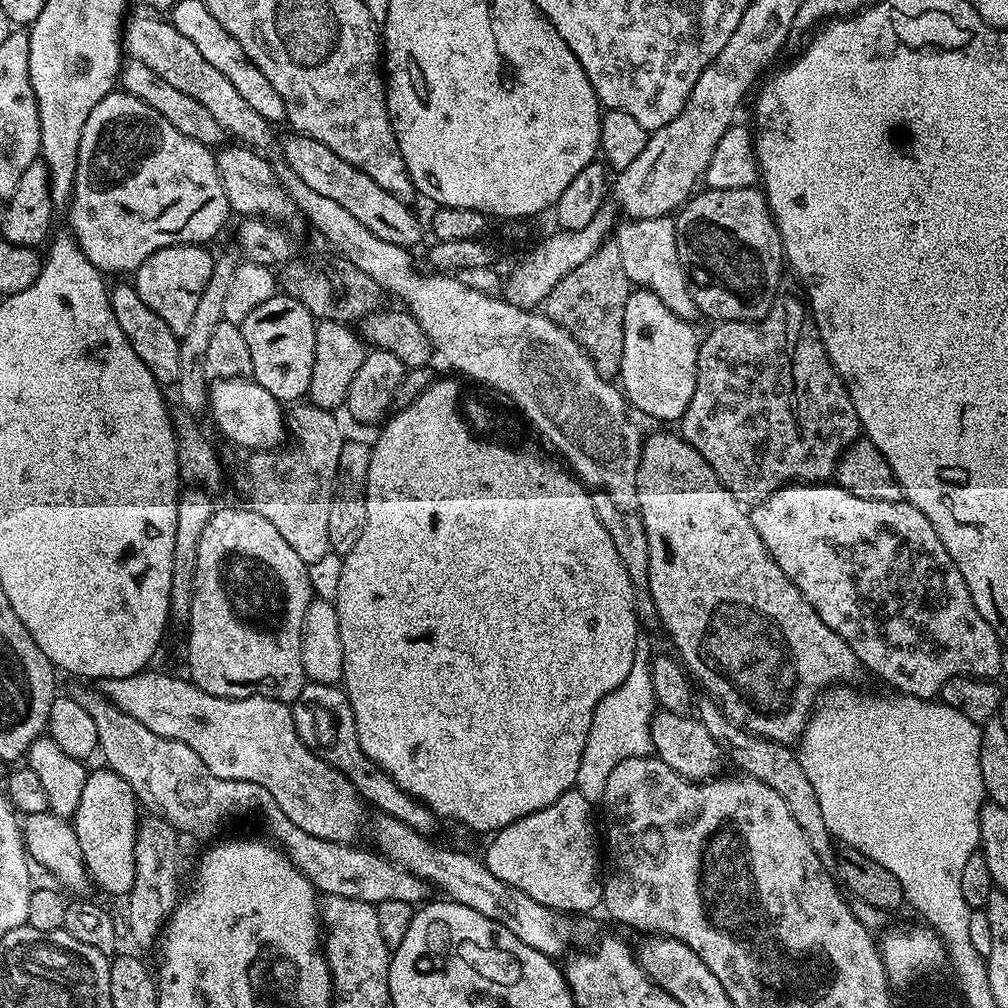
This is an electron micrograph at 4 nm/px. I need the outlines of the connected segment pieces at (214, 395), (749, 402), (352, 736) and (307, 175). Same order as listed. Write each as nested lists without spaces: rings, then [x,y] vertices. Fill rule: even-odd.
[[[231,376],[228,380],[217,379],[208,389],[207,407],[212,408],[211,423],[224,436],[229,436],[236,444],[247,450],[267,450],[278,448],[286,440],[286,412],[281,401],[262,390],[256,381],[242,376]]]
[[[777,295],[776,300],[770,306],[770,310],[760,320],[726,320],[715,325],[716,328],[708,337],[700,340],[698,350],[698,374],[696,375],[696,385],[694,386],[694,398],[690,398],[690,406],[686,406],[684,415],[678,421],[679,435],[684,441],[718,474],[720,482],[735,494],[737,500],[745,506],[755,506],[760,501],[765,500],[770,494],[774,494],[785,484],[793,482],[803,482],[806,484],[818,484],[828,482],[835,477],[836,464],[840,460],[840,455],[850,447],[861,435],[862,429],[860,419],[854,410],[854,402],[848,393],[848,387],[844,385],[844,377],[840,376],[830,362],[826,354],[826,346],[818,334],[816,321],[812,319],[811,311],[803,299],[796,296]]]
[[[305,683],[296,700],[291,701],[294,726],[298,736],[308,749],[330,766],[338,769],[350,781],[365,801],[378,808],[379,813],[398,818],[406,826],[423,834],[432,834],[438,823],[435,812],[431,812],[421,800],[415,800],[390,774],[386,774],[362,750],[358,742],[358,726],[354,726],[354,710],[343,687],[335,684]]]
[[[288,134],[284,140],[282,160],[294,170],[294,174],[298,174],[298,178],[302,178],[302,182],[306,182],[306,186],[310,186],[310,190],[338,202],[338,206],[346,206],[346,210],[350,210],[350,214],[354,214],[354,218],[358,218],[358,222],[362,222],[362,226],[366,226],[370,234],[378,234],[382,242],[394,242],[412,250],[423,238],[424,232],[426,236],[425,225],[424,228],[420,225],[419,218],[408,209],[409,205],[405,201],[382,190],[382,186],[378,186],[378,182],[374,182],[370,174],[346,162],[346,158],[338,158],[338,154],[330,150],[330,146],[322,146],[322,142],[309,136]]]

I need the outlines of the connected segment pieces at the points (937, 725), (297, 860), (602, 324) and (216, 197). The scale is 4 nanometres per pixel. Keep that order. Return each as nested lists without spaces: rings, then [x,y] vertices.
[[[836,686],[823,693],[822,699],[815,705],[808,717],[808,725],[804,727],[804,735],[798,741],[798,755],[802,770],[806,770],[806,778],[810,778],[810,786],[820,796],[820,809],[824,811],[824,821],[828,831],[841,845],[866,854],[878,866],[886,866],[904,891],[905,901],[916,912],[921,912],[923,923],[942,934],[970,934],[970,906],[966,906],[966,898],[962,898],[962,870],[970,854],[974,854],[980,846],[980,810],[986,803],[982,786],[982,766],[980,765],[980,747],[982,746],[981,725],[970,722],[966,714],[958,714],[950,706],[941,704],[935,699],[920,700],[917,696],[888,694],[892,696],[863,696],[855,692],[852,686]]]
[[[76,682],[70,689],[70,695],[90,718],[94,718],[94,726],[98,726],[99,755],[104,755],[103,763],[122,777],[132,788],[141,805],[149,804],[164,819],[172,823],[177,833],[189,832],[192,836],[212,836],[224,820],[236,816],[239,812],[248,812],[257,808],[264,812],[264,820],[272,831],[271,839],[294,862],[294,866],[306,878],[310,878],[317,893],[324,896],[341,896],[354,898],[373,906],[382,902],[406,902],[420,906],[429,899],[429,885],[413,872],[406,871],[399,863],[393,862],[375,851],[367,852],[361,846],[330,842],[326,838],[316,838],[302,830],[302,826],[294,826],[282,810],[270,798],[270,794],[262,786],[254,782],[227,780],[218,778],[218,774],[210,774],[206,762],[186,746],[186,742],[178,742],[170,738],[162,738],[154,734],[154,730],[146,730],[138,718],[132,718],[118,706],[114,706],[95,687],[84,682]]]
[[[605,242],[582,266],[574,266],[546,301],[546,314],[566,334],[570,334],[588,352],[598,374],[606,380],[615,381],[622,366],[622,338],[626,318],[626,298],[630,285],[626,270],[622,270],[622,254],[615,242]]]
[[[113,90],[109,96],[102,98],[102,102],[98,102],[98,106],[94,106],[94,110],[90,110],[90,114],[86,118],[86,126],[82,126],[82,142],[78,146],[78,168],[74,174],[74,190],[66,211],[68,211],[68,224],[72,227],[71,235],[78,242],[82,254],[86,254],[86,258],[90,258],[94,267],[105,274],[111,274],[111,272],[135,273],[136,269],[142,266],[142,262],[146,262],[146,258],[150,258],[150,254],[154,254],[166,246],[207,245],[208,240],[214,239],[223,230],[224,223],[227,222],[228,216],[230,217],[226,190],[222,186],[222,178],[218,174],[213,149],[202,142],[194,142],[194,138],[186,138],[186,134],[181,134],[174,126],[170,126],[170,122],[166,122],[166,118],[162,118],[162,114],[158,114],[158,110],[146,106],[146,102],[126,94],[123,90]]]

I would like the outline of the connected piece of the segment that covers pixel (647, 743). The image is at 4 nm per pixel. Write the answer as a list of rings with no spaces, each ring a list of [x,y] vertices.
[[[644,646],[637,647],[634,666],[630,666],[630,674],[626,674],[626,682],[618,686],[610,694],[598,702],[594,710],[594,718],[590,722],[590,734],[586,738],[586,750],[582,750],[582,762],[578,766],[578,778],[574,785],[575,791],[582,794],[582,798],[593,802],[603,801],[606,790],[606,778],[610,778],[610,773],[614,771],[614,766],[618,762],[626,762],[626,758],[642,758],[653,755],[654,749],[650,738],[650,722],[653,712],[657,711],[658,705],[654,698],[654,686],[650,682],[650,652]]]

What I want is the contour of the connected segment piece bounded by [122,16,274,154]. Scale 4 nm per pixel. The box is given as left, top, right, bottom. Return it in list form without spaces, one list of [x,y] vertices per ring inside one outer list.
[[[140,16],[127,21],[122,42],[125,53],[133,60],[143,62],[170,86],[177,87],[184,94],[190,94],[195,101],[206,106],[218,124],[235,139],[252,147],[261,154],[268,154],[272,148],[273,125],[262,114],[257,114],[245,101],[238,90],[191,44],[190,38],[183,37],[171,21],[153,16]]]

